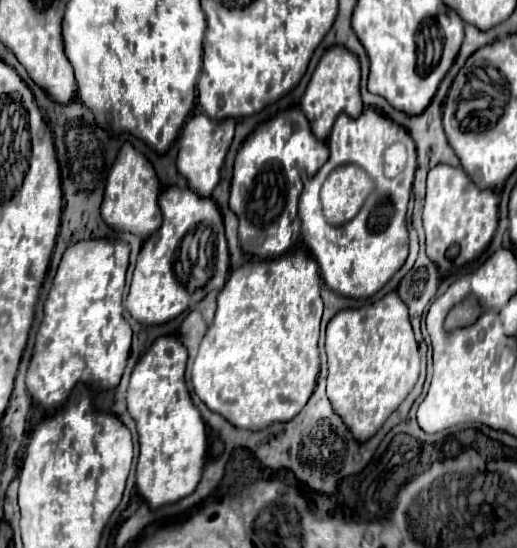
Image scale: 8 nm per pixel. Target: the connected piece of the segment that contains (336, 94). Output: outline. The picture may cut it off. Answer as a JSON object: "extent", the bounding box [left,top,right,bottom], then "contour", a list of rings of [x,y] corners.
{"extent":[301,47,363,141],"contour":[[[331,47],[321,57],[319,65],[313,71],[313,77],[307,85],[307,91],[301,99],[301,109],[305,117],[309,119],[311,131],[319,141],[325,141],[331,133],[331,125],[335,123],[335,117],[339,113],[347,113],[349,117],[359,117],[363,113],[363,101],[359,93],[359,59],[343,49],[343,47]]]}

